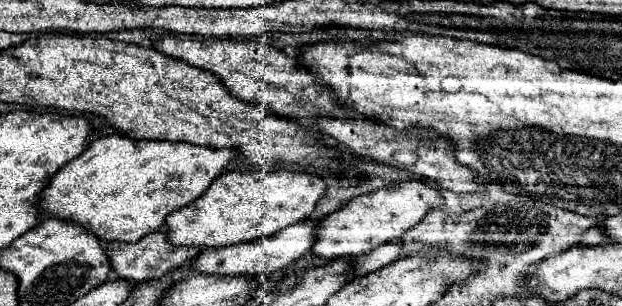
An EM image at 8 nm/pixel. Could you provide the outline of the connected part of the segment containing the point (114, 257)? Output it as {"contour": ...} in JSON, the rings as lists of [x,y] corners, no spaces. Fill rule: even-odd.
{"contour":[[[159,230],[159,232],[143,236],[139,242],[133,242],[133,244],[131,242],[107,242],[105,252],[107,252],[111,266],[119,278],[141,284],[141,282],[147,282],[151,278],[161,278],[167,270],[177,268],[177,266],[193,260],[193,256],[199,254],[201,250],[195,246],[175,246],[167,240],[167,232]]]}

